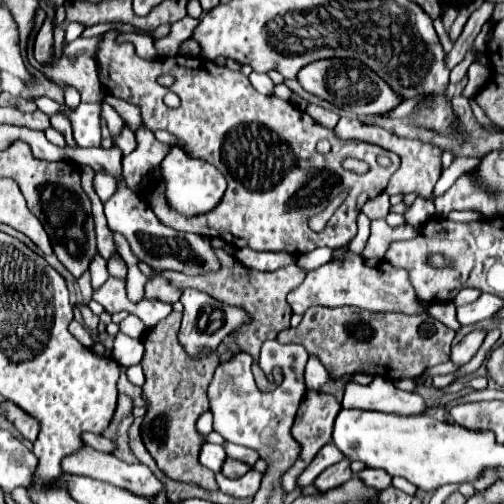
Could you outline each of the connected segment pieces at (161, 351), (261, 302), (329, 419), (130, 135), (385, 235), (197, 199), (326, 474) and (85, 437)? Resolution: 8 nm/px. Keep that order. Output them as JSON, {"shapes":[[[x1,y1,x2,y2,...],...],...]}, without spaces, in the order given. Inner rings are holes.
{"shapes":[[[174,310,168,318,160,320,154,328,146,330,142,336,144,358,140,364,146,376,146,382,142,386,142,398,146,400,146,414,142,418,140,436,146,450,168,478,196,484,204,490,214,492,218,490,216,478,198,460,204,436,196,430,196,420,210,408,206,388,208,382,212,382,216,364,220,364,220,354,212,350,212,352,200,352,196,358,188,356,178,342,180,322,182,322,182,312]],[[214,250,214,254,216,254,216,258,220,258,220,270,216,270,216,272,196,274,196,276,188,276,188,274,180,274,180,272,162,272,162,276,168,278,174,286,178,286,182,290,196,288,196,290,202,290,202,292,214,296,220,302,242,306,252,316,252,322,248,326,242,326,240,330,236,330,232,336,236,338,238,346,244,352,250,352,256,358,260,354,260,346,266,340,274,340,280,330,290,328,292,308,288,306,286,296,290,290,294,290,296,286,302,284,306,270,300,268,298,264,290,264,290,266,284,266,274,272,258,272,258,270,250,270,250,268,242,266,238,260,234,260,224,250]],[[308,390,304,394,298,414,296,414,296,420,294,420,294,426,292,426,292,438,296,438,296,442,300,444,300,458,296,458,296,462,284,472,284,478,280,478,286,494,290,494,296,488,296,478,300,476,304,466,308,466,308,462,312,462,316,452,332,440,332,426,334,426,334,420,340,410,342,410,342,406,332,394,324,394,318,390]],[[124,126,122,134,118,138,114,138,114,144,118,144,124,154,130,154,132,150,136,150,136,136,128,126]],[[372,220,370,236,368,236,366,246,362,250,362,256,382,260,388,246,392,244,392,240,410,240,416,234,418,234,418,228,412,228,408,224,398,226,398,228,390,228,384,220]],[[178,146,170,150,170,154,162,162,162,178,166,180,166,196,174,210,182,214,204,214,218,206,220,198,226,190,226,178,208,162,188,158]],[[342,460,330,468,326,468,316,480,314,480,314,486,318,492,328,492,332,488,338,488,342,486,344,482,348,482,352,478,352,470,350,470,350,462,348,460]],[[86,432,86,434,82,434,80,436,80,440,82,440,82,444,88,444,88,446,92,446,92,448,96,448,96,450,100,450,100,452,112,452,112,440,108,440,108,438,104,438,104,436,100,436,100,434,92,434,92,432]]]}

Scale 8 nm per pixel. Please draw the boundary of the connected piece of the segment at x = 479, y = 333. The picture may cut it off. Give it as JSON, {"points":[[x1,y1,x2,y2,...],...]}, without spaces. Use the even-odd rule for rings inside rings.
{"points":[[474,330,470,334,466,334,456,346,452,346,452,354,450,354,450,360,456,362,456,364,466,364,472,360,472,356,478,352,478,348,482,346,486,338,486,332,484,330]]}

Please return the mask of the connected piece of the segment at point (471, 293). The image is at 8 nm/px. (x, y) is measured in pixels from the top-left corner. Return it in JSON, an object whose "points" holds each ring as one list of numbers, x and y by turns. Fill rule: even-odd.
{"points":[[462,288,458,294,456,294,456,298,454,298,453,303,455,306,462,306,462,304,472,304,472,302,476,302,478,298,480,298,480,290,476,290,476,288]]}

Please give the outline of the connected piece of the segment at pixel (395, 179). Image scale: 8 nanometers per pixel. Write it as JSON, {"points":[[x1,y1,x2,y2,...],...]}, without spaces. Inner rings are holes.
{"points":[[340,118,338,126,334,128,334,132,338,134,338,138,342,140,350,140,350,138,356,138,356,140,366,140,366,142,372,142,372,144,378,144,390,152,396,152,400,158,402,158,402,164,400,164,400,170,396,170,386,186,386,192,390,196,394,194,410,194,414,192,418,198,426,198,426,200,432,200,434,194,434,184,438,182,440,174,442,174,442,162,440,162,440,156,442,156,442,150,434,144,426,144,426,142,420,142,420,140,408,140,408,138,400,138,396,134,390,134,386,132,382,126,372,126,372,124,364,124,362,120,358,118]]}

